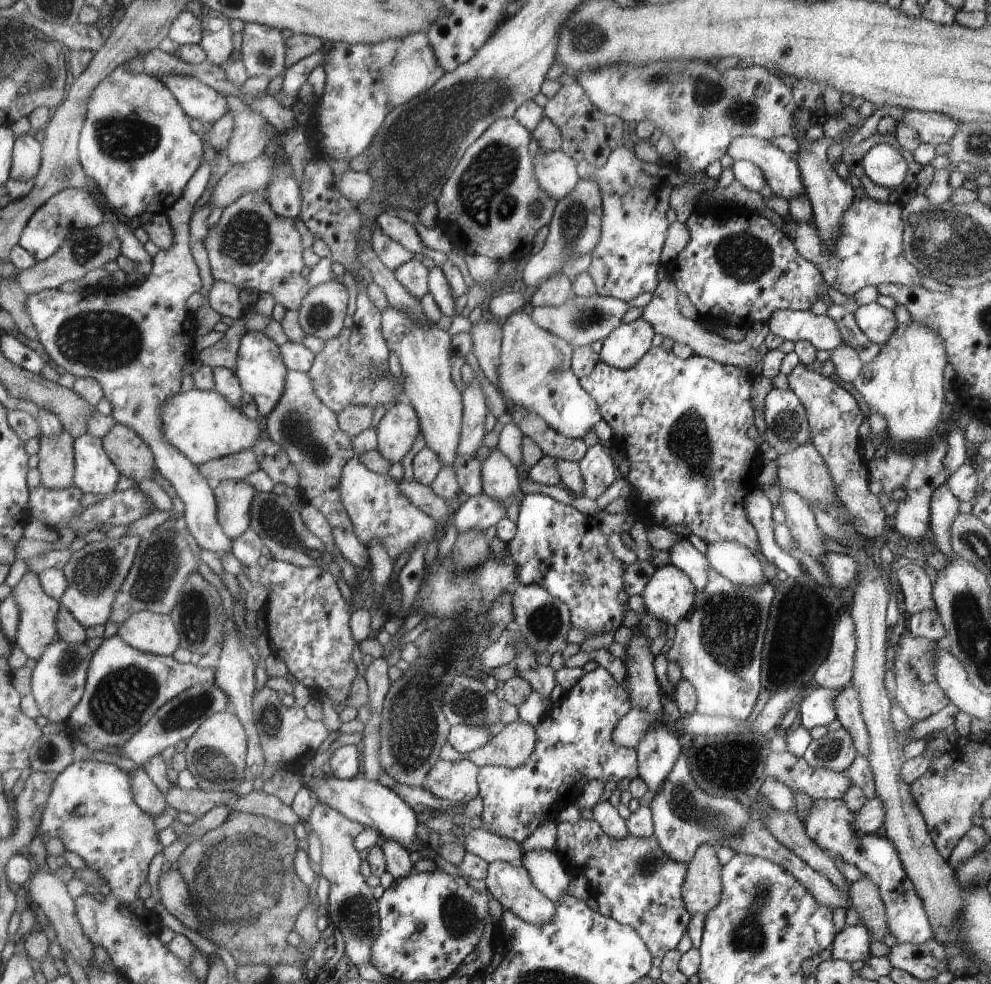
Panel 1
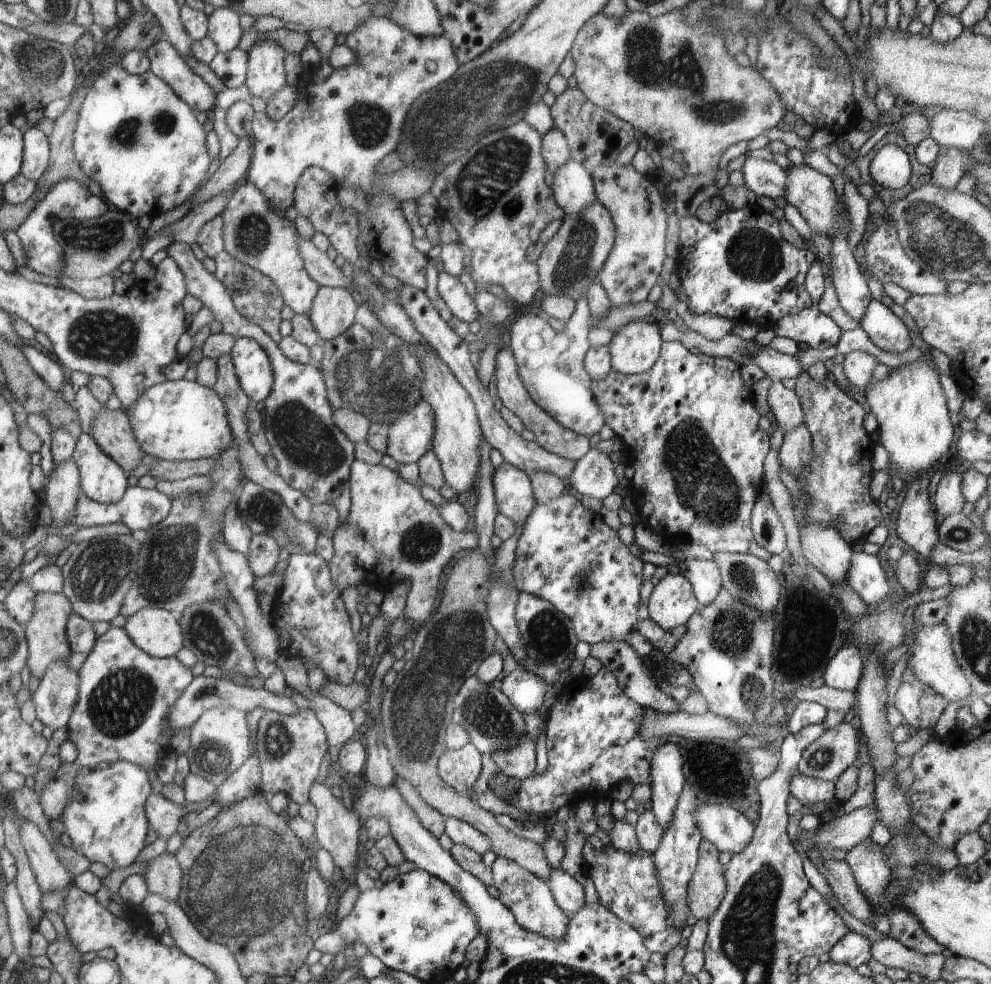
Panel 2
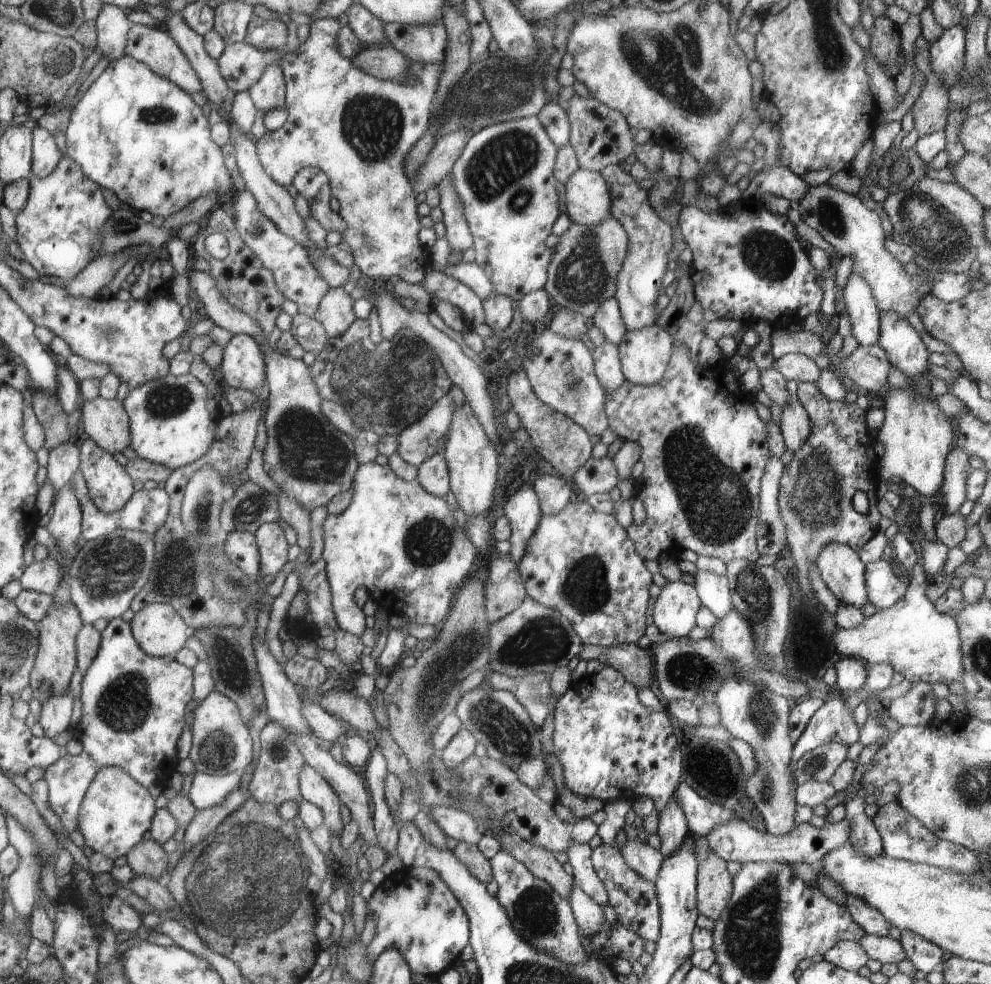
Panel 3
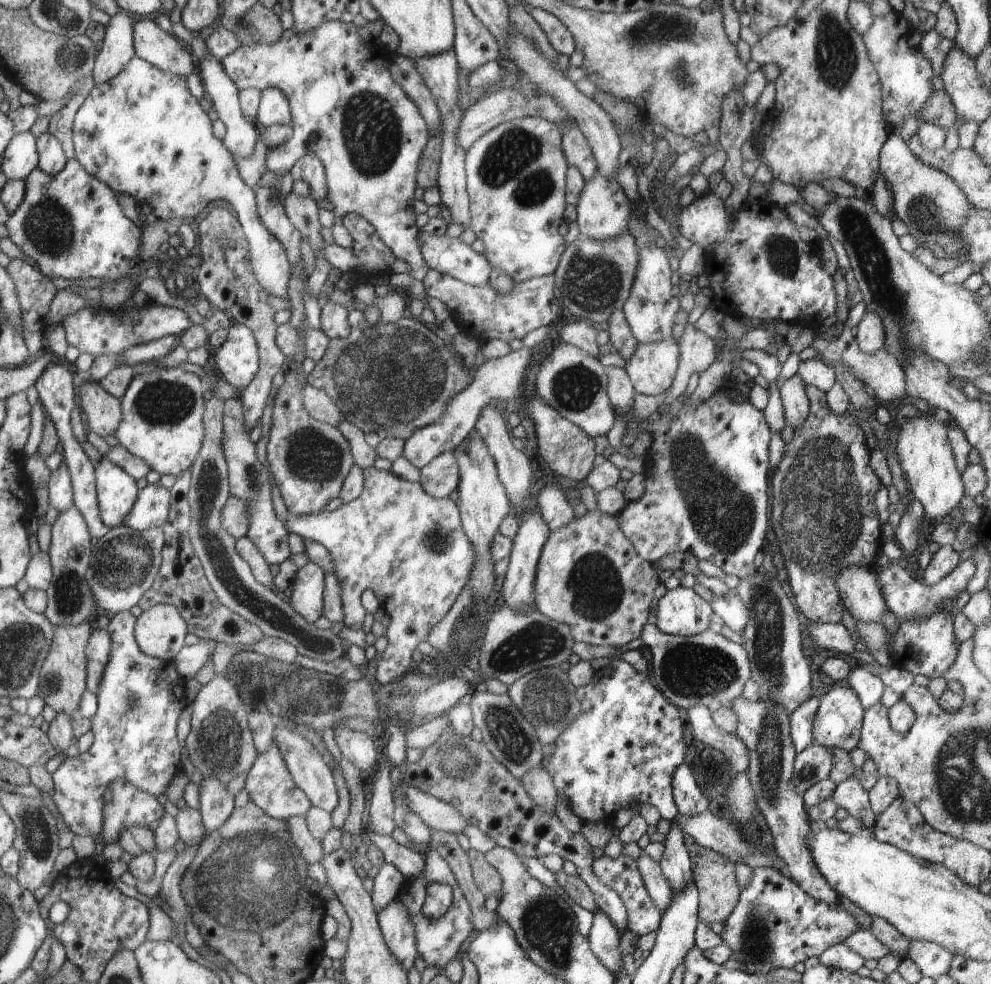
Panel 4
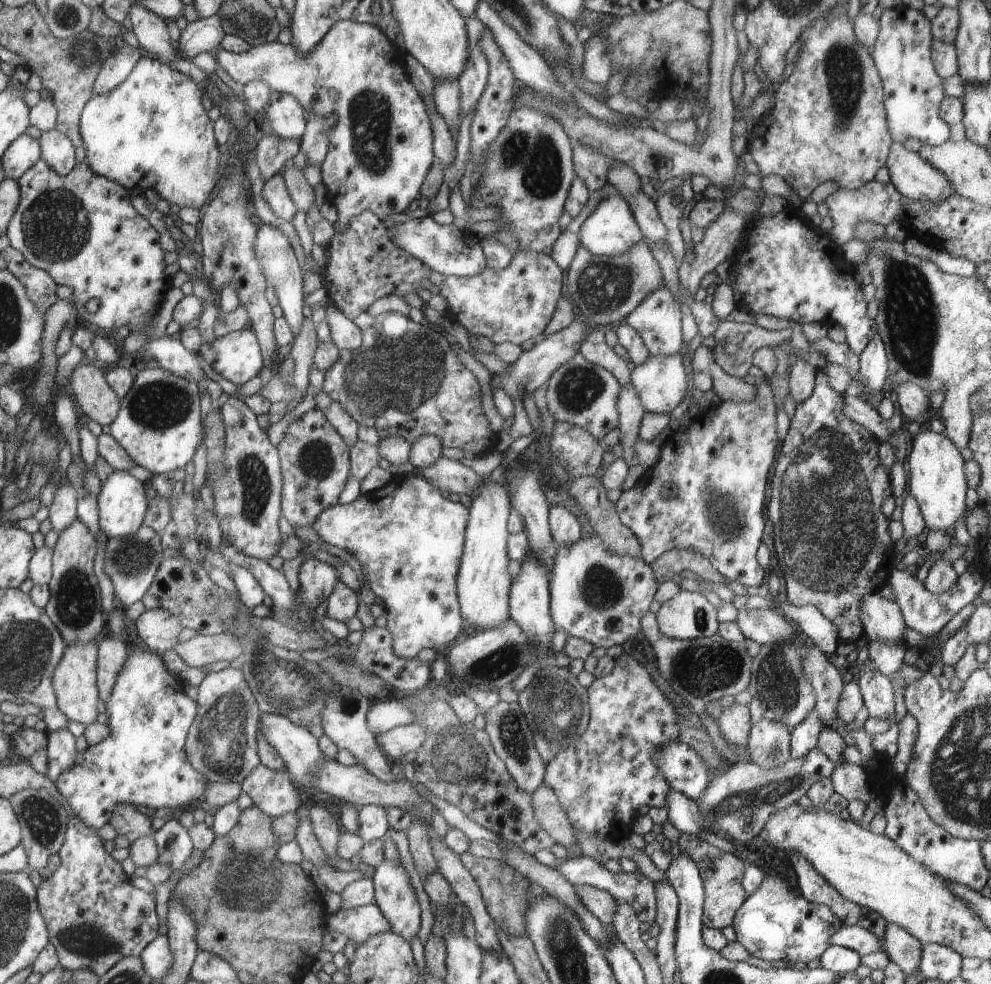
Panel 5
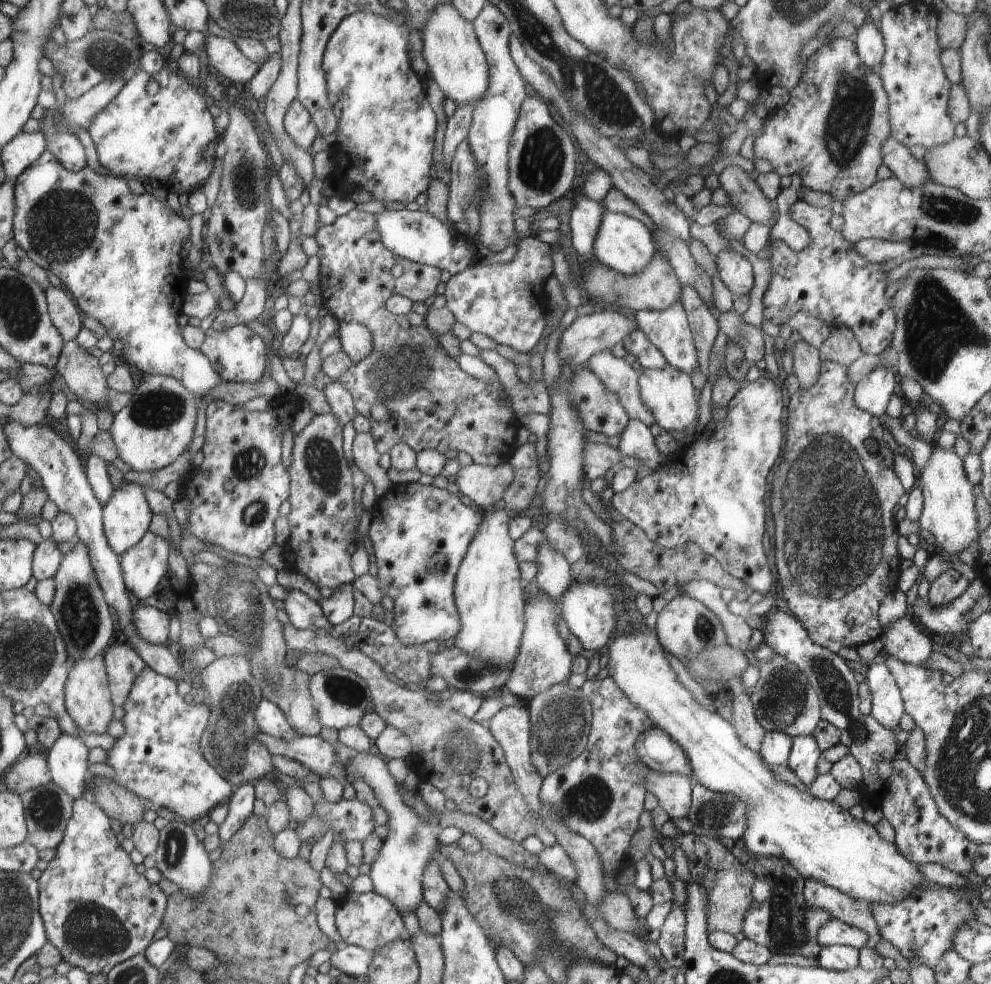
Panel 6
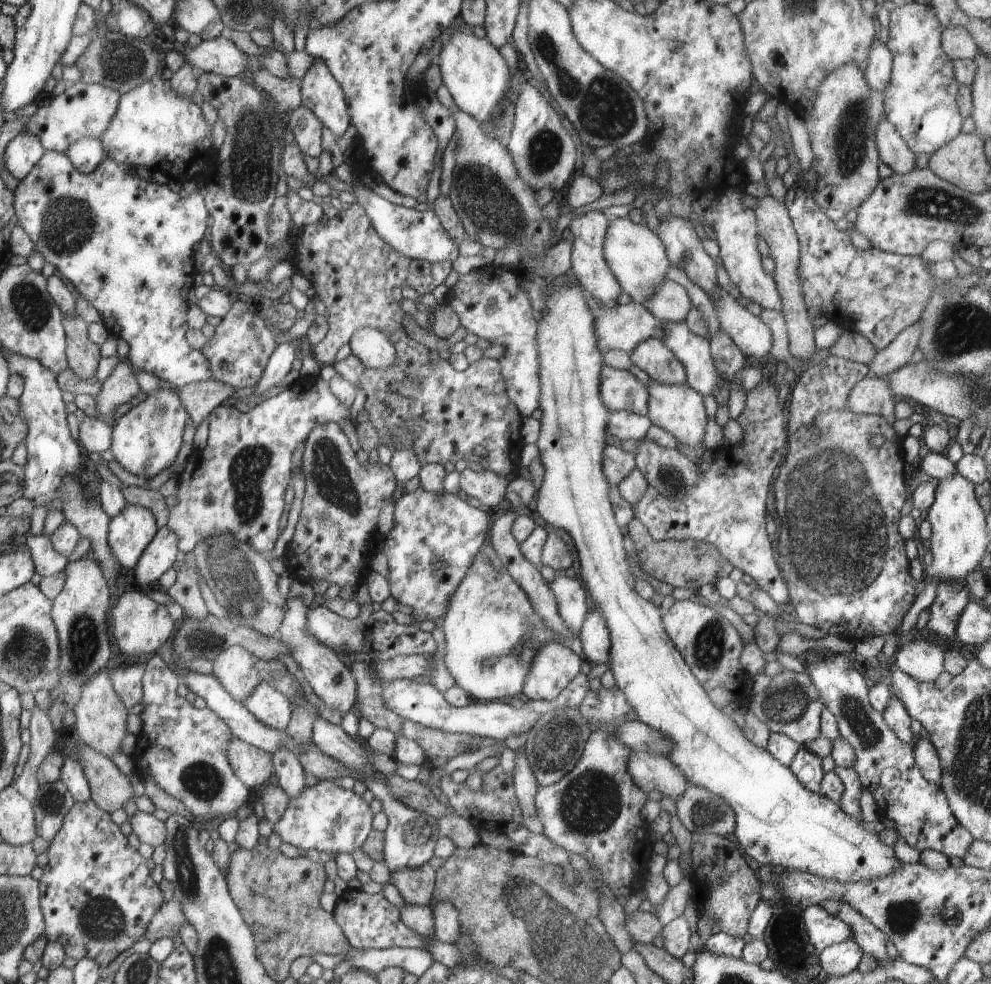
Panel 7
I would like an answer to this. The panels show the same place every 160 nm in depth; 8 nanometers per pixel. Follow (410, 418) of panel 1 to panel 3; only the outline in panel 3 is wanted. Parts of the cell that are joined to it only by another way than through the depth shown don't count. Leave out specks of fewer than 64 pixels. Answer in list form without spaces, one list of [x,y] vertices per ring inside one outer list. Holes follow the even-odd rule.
[[[444,395],[433,402],[430,410],[419,421],[407,426],[397,437],[397,452],[408,464],[422,464],[427,458],[442,453],[455,402]]]

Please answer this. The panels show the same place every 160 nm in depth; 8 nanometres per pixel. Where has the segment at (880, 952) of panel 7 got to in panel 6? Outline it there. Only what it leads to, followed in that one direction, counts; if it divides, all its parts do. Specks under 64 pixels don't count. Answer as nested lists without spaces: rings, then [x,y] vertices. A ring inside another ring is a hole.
[[[805,880],[803,900],[807,908],[820,908],[830,914],[831,919],[854,925],[868,936],[866,947],[875,949],[881,937],[868,901],[855,900],[836,888],[818,880]]]

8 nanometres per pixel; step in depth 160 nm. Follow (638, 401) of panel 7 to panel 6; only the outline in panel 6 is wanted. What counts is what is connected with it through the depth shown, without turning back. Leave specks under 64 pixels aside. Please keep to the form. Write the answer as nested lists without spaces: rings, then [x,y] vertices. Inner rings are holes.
[[[611,351],[594,354],[586,366],[606,386],[606,390],[618,396],[619,403],[630,419],[638,420],[648,427],[655,424],[654,416],[640,396],[641,370],[634,370],[634,366],[626,362],[625,358],[616,358]]]

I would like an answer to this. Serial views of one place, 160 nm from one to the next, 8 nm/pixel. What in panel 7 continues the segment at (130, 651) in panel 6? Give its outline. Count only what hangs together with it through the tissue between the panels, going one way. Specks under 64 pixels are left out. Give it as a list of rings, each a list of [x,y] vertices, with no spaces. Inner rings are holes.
[[[145,660],[132,666],[118,666],[110,671],[114,691],[124,700],[127,708],[131,709],[142,702],[144,696],[143,677],[145,674]]]

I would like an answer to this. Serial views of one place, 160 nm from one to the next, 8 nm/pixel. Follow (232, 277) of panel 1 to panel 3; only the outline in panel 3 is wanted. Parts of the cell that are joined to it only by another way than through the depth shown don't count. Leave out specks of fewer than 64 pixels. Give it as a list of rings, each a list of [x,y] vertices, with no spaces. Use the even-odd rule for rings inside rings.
[[[244,189],[235,191],[231,196],[234,208],[234,218],[238,234],[242,242],[254,251],[258,260],[273,274],[273,279],[285,297],[296,302],[300,315],[314,317],[319,309],[319,302],[328,292],[329,284],[317,273],[311,265],[306,250],[293,238],[286,236],[260,209],[254,194]]]

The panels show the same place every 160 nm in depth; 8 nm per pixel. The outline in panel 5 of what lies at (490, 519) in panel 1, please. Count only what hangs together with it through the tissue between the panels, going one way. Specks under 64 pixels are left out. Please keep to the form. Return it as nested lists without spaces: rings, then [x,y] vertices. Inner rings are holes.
[[[400,475],[394,476],[388,484],[382,486],[379,490],[360,495],[354,502],[350,502],[348,505],[332,506],[324,510],[324,512],[316,518],[316,522],[312,524],[312,528],[324,542],[346,550],[346,552],[358,560],[366,573],[365,578],[368,580],[372,592],[377,598],[380,598],[380,600],[384,602],[384,610],[388,613],[388,625],[386,629],[392,634],[394,654],[399,658],[414,659],[415,657],[418,658],[418,653],[426,650],[426,648],[440,650],[440,648],[450,646],[450,642],[452,643],[462,630],[467,629],[458,604],[456,578],[458,577],[460,558],[463,554],[468,518],[470,518],[469,508],[464,506],[464,504],[452,502],[449,498],[444,498],[442,492],[438,490],[438,486],[432,486],[432,484],[423,477],[418,478],[416,475]]]

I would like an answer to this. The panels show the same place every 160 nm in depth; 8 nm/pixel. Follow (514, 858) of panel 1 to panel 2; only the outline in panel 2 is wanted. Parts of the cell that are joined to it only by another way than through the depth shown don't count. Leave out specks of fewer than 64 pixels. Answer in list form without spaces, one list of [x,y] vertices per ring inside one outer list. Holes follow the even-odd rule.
[[[446,817],[444,820],[445,833],[454,845],[463,845],[478,854],[492,849],[490,838],[479,832],[474,826],[458,820],[458,818]]]

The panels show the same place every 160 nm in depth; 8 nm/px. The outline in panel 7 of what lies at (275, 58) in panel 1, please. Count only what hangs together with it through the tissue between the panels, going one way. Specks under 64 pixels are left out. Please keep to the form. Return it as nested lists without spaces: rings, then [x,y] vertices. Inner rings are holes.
[[[303,105],[292,111],[287,124],[302,153],[312,158],[319,158],[323,152],[322,127],[320,120]]]

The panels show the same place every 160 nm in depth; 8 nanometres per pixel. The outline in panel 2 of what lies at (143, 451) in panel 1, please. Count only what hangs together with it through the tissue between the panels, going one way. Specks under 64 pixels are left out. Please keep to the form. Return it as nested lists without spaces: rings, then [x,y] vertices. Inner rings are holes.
[[[104,405],[94,420],[90,434],[110,458],[116,460],[125,471],[139,468],[145,457],[137,442],[129,416],[122,410],[110,410]]]

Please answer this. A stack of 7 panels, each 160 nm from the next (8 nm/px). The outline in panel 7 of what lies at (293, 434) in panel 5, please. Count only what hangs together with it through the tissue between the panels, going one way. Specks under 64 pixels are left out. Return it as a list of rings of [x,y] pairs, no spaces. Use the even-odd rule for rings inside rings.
[[[328,422],[316,426],[308,434],[308,438],[305,440],[306,450],[304,450],[304,457],[302,458],[302,472],[304,472],[304,478],[306,480],[306,492],[304,492],[304,499],[302,502],[302,512],[300,512],[300,518],[298,518],[298,524],[296,524],[296,532],[294,532],[294,538],[290,542],[290,546],[286,548],[285,561],[287,562],[287,572],[293,580],[300,580],[304,583],[311,583],[316,580],[324,580],[330,584],[336,584],[340,587],[340,598],[342,600],[354,600],[354,588],[358,586],[358,583],[365,582],[366,576],[372,571],[371,560],[375,556],[374,540],[376,540],[376,534],[378,533],[378,520],[380,520],[380,512],[386,504],[386,501],[391,500],[394,494],[398,482],[392,473],[389,465],[384,465],[380,461],[376,464],[367,462],[365,465],[361,465],[358,462],[357,454],[352,450],[350,442],[344,431],[336,422]]]

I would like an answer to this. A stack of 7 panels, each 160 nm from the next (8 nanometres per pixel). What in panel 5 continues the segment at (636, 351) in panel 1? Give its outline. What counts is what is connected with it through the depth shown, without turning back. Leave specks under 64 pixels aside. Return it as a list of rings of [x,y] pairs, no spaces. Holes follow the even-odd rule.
[[[680,354],[674,356],[651,356],[643,364],[632,367],[630,383],[634,388],[640,404],[648,413],[672,415],[672,411],[679,406],[688,394],[687,388],[692,386],[689,382],[689,372],[683,357]]]

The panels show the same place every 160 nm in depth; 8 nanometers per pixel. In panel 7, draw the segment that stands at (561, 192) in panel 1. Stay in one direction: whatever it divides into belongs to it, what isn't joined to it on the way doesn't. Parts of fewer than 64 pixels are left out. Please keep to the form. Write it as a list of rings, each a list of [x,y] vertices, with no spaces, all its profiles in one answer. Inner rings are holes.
[[[628,217],[611,219],[605,235],[603,256],[622,291],[630,295],[633,303],[643,305],[646,300],[651,300],[656,288],[666,280],[669,259],[664,242],[646,225],[634,224]]]

